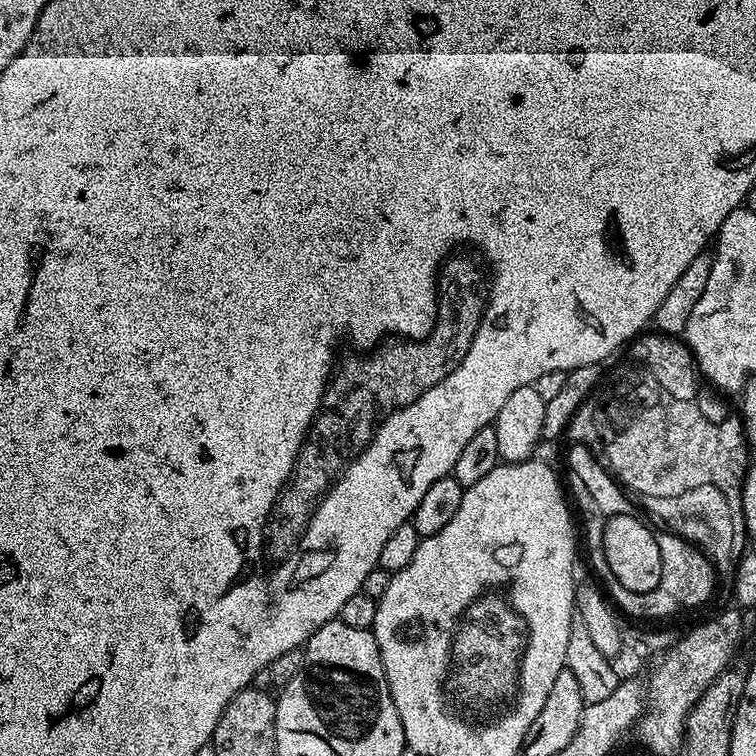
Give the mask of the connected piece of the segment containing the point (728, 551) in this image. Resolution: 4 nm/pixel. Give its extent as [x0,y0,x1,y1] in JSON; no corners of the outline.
[642,484,738,578]

